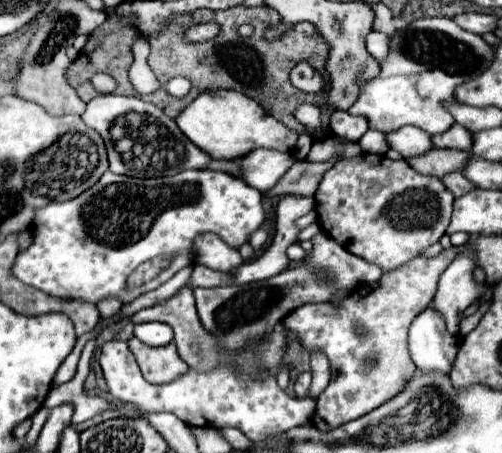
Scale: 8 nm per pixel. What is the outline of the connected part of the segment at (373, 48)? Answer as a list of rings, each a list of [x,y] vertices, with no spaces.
[[[373,31],[367,35],[367,51],[381,63],[381,61],[385,61],[385,57],[389,53],[389,41],[391,41],[389,35]]]

